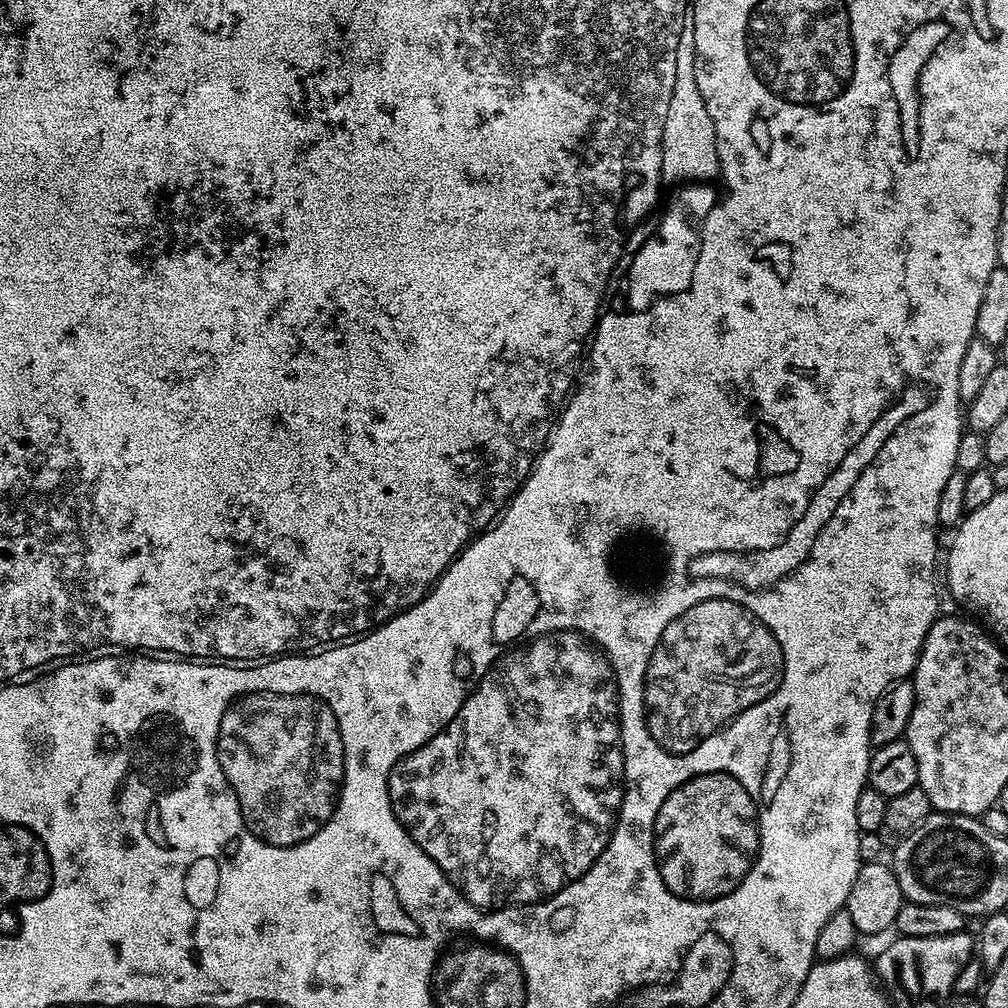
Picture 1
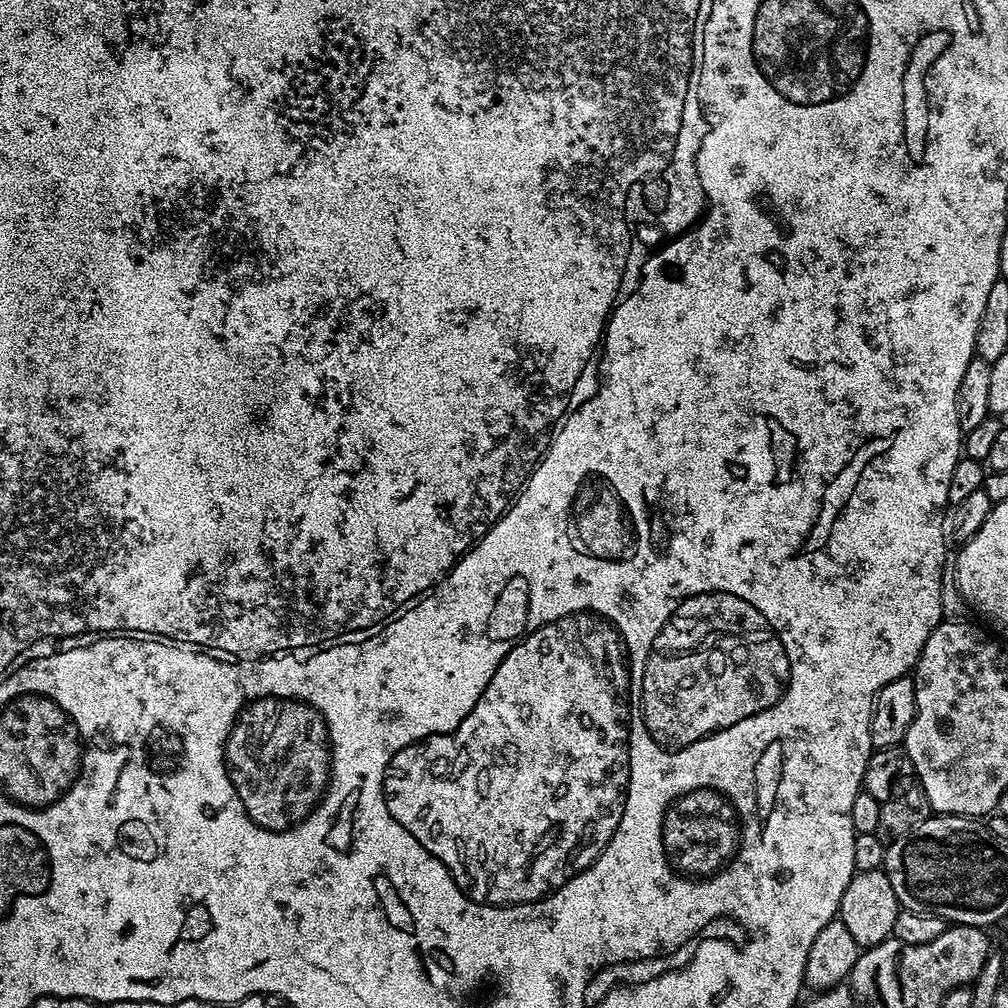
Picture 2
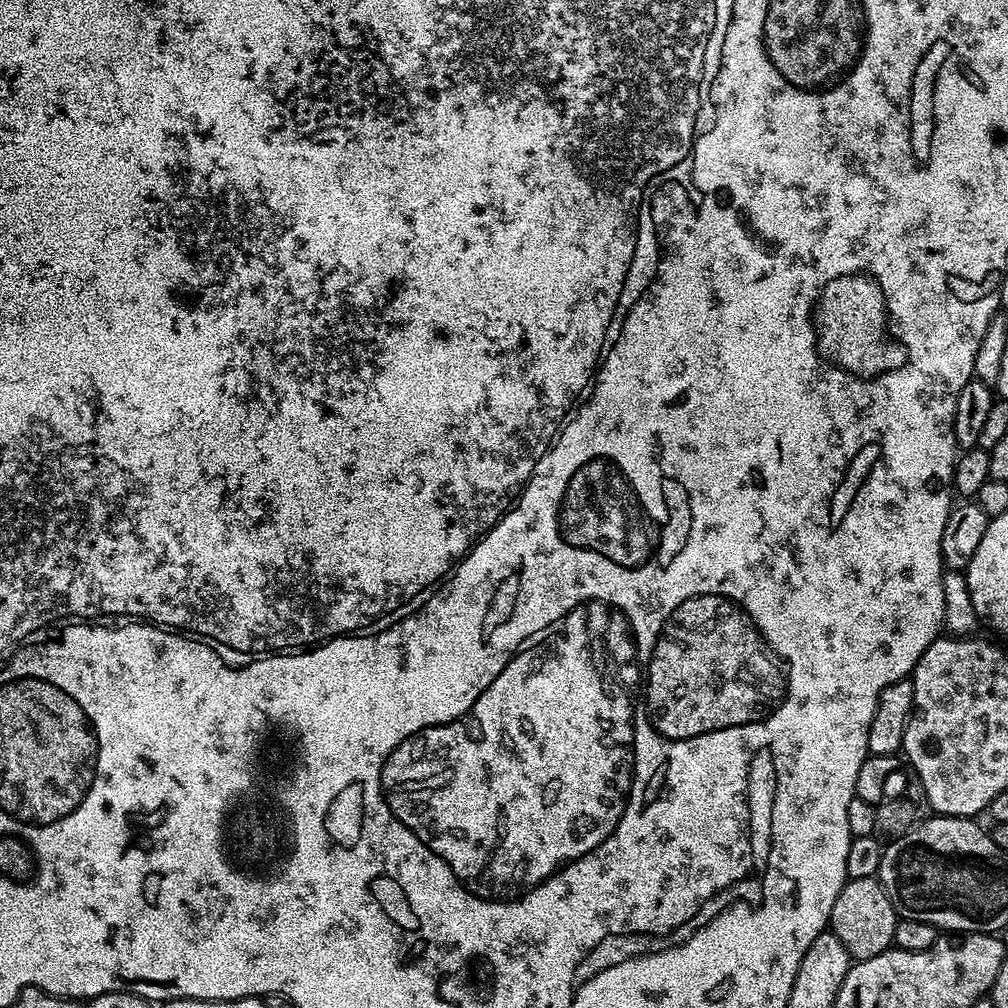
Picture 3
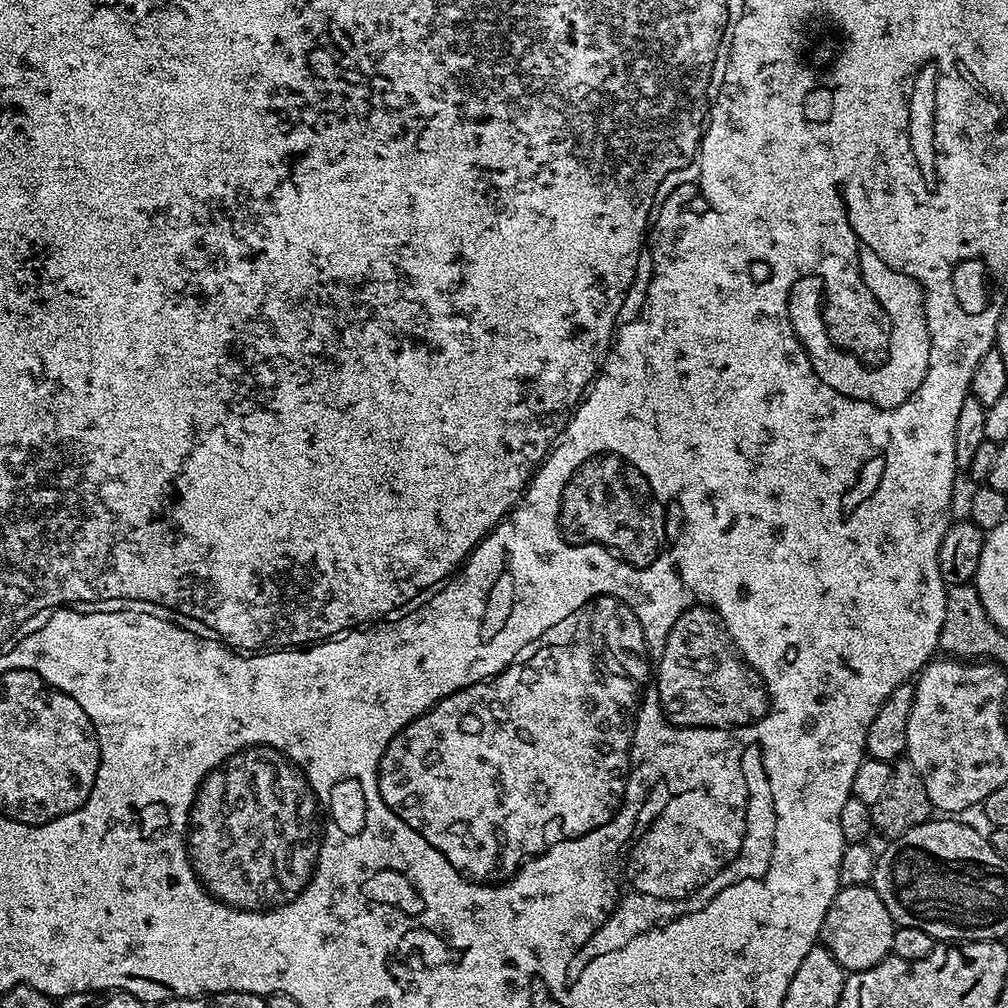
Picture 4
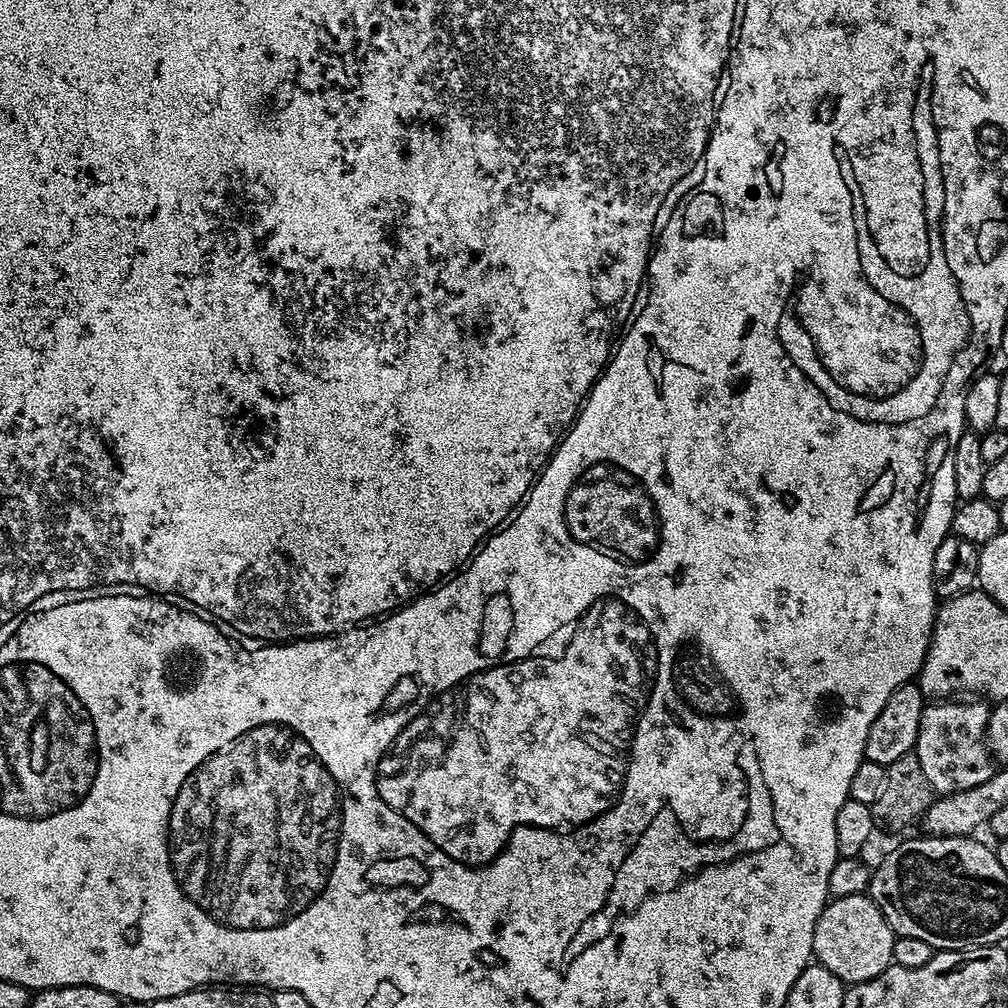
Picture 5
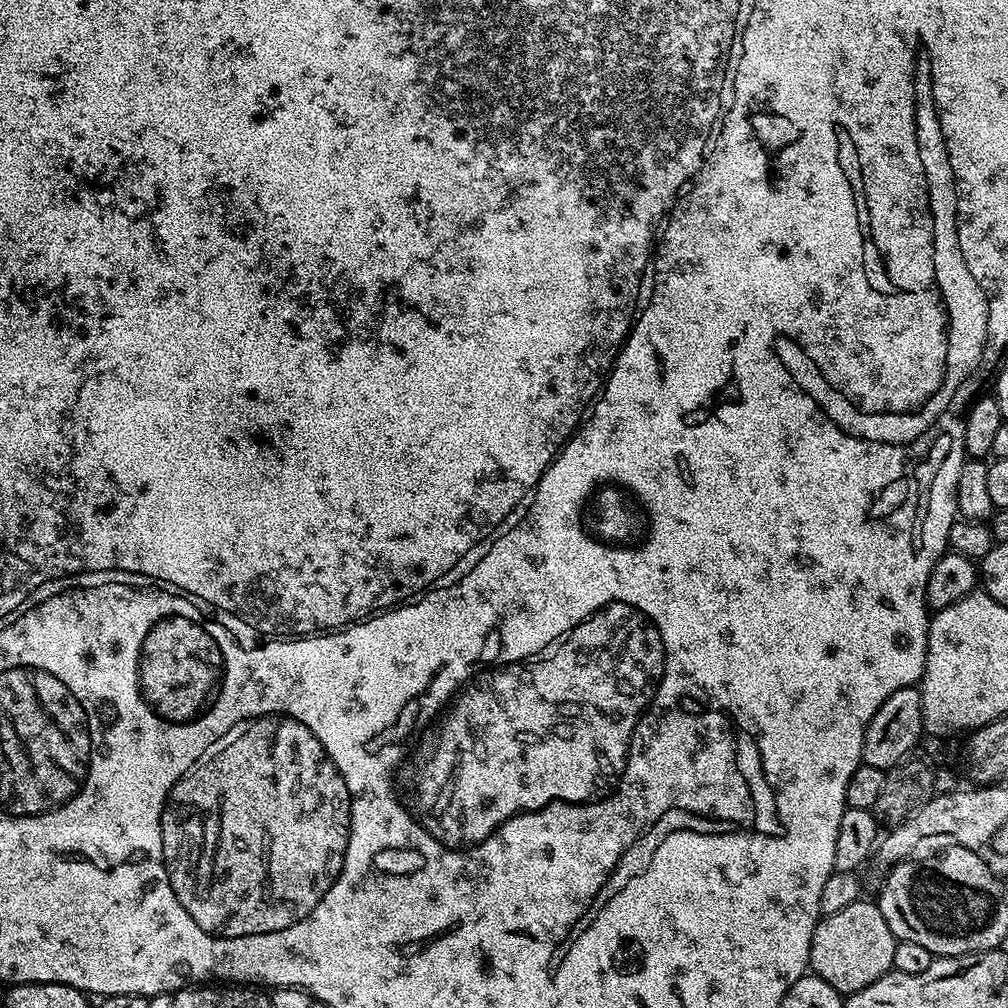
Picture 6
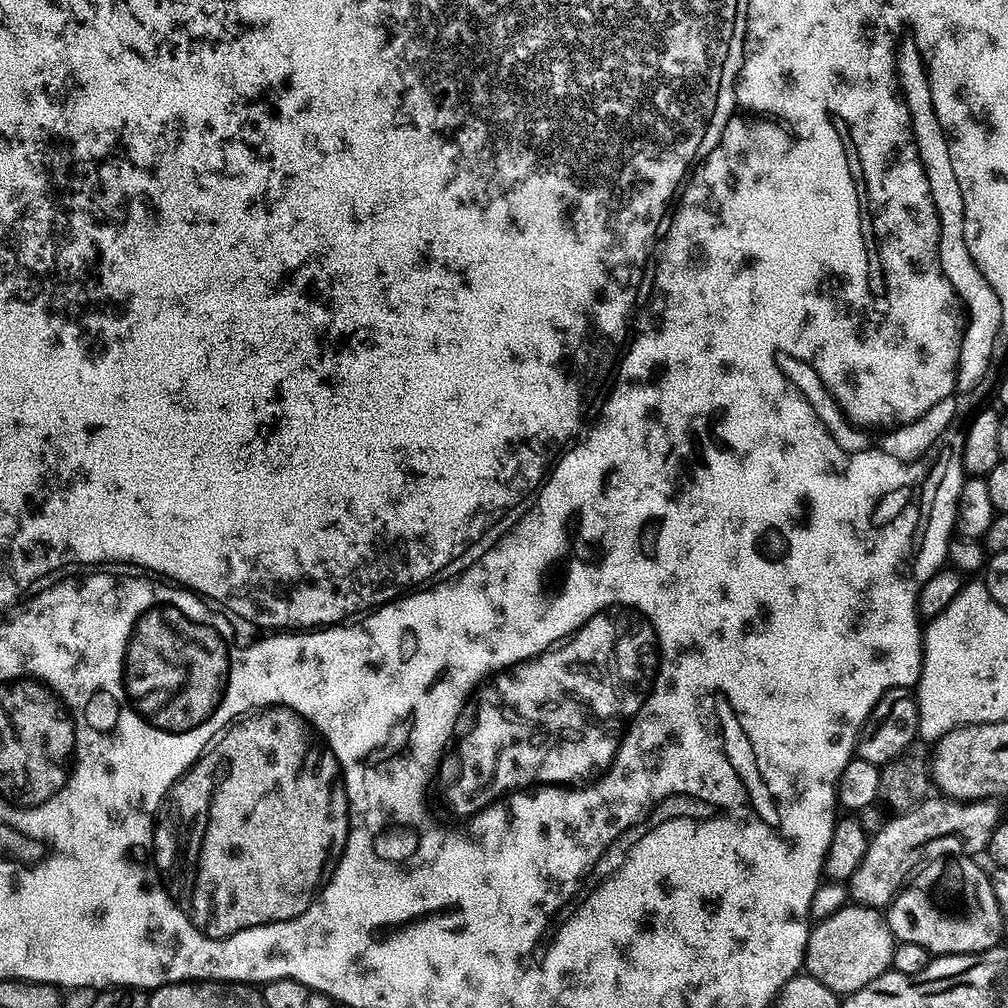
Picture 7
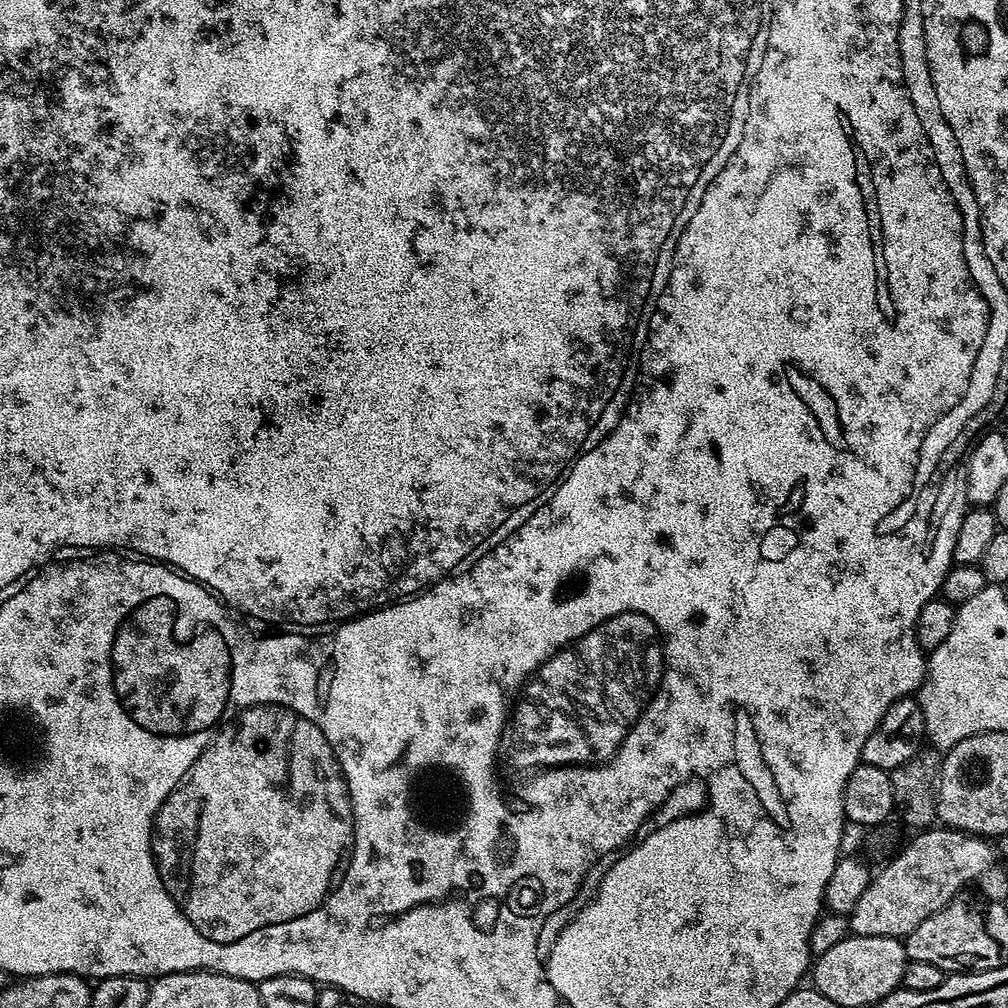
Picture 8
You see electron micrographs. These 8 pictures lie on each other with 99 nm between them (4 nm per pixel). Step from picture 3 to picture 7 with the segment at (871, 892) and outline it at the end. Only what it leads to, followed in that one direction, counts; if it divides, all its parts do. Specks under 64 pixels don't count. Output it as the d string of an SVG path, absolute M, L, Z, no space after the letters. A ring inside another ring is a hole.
M852 902L809 931L802 968L832 992L841 997L851 996L892 968L892 951L896 945L881 909L864 908Z

